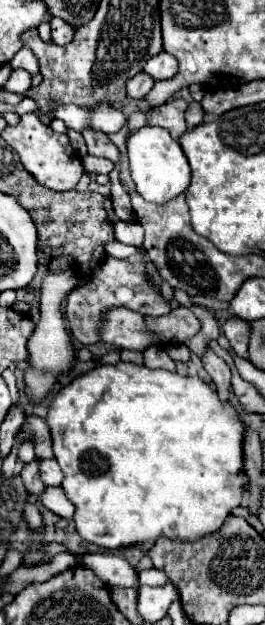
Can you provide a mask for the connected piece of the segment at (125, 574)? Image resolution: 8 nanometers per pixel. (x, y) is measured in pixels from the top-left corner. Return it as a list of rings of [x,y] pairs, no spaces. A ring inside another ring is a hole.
[[[86,554],[78,562],[88,566],[90,570],[94,570],[94,574],[100,576],[100,580],[104,580],[104,584],[136,588],[136,590],[140,588],[136,570],[128,564],[128,560],[124,556],[116,556],[116,554]]]

